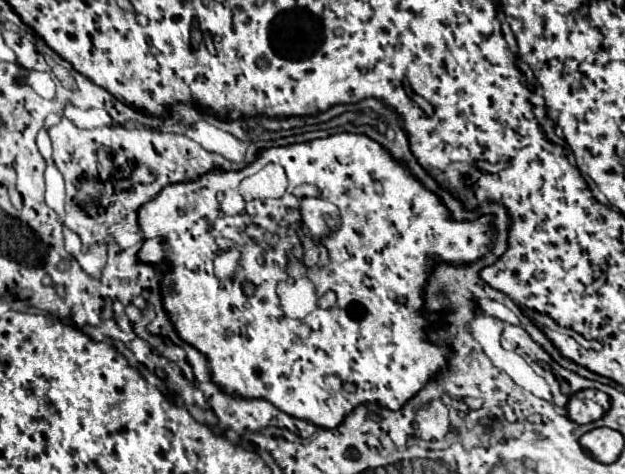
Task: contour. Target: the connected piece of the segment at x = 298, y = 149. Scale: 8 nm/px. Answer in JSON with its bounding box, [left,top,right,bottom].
[138,133,490,429]

